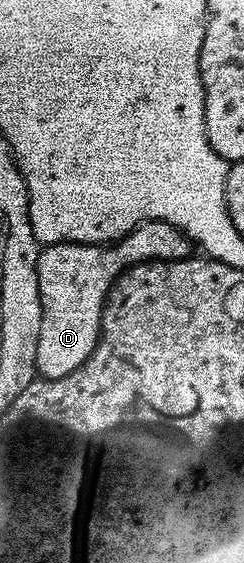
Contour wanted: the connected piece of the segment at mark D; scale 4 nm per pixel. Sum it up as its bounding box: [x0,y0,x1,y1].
[35,220,195,380]

